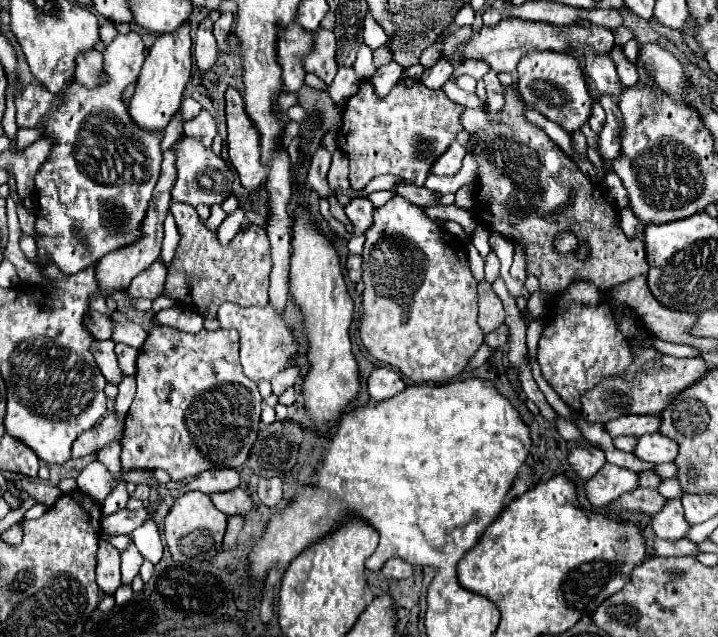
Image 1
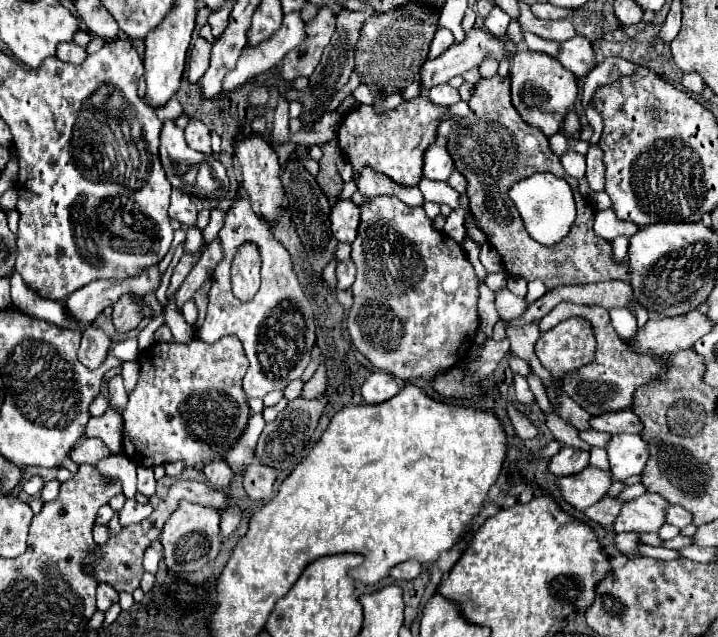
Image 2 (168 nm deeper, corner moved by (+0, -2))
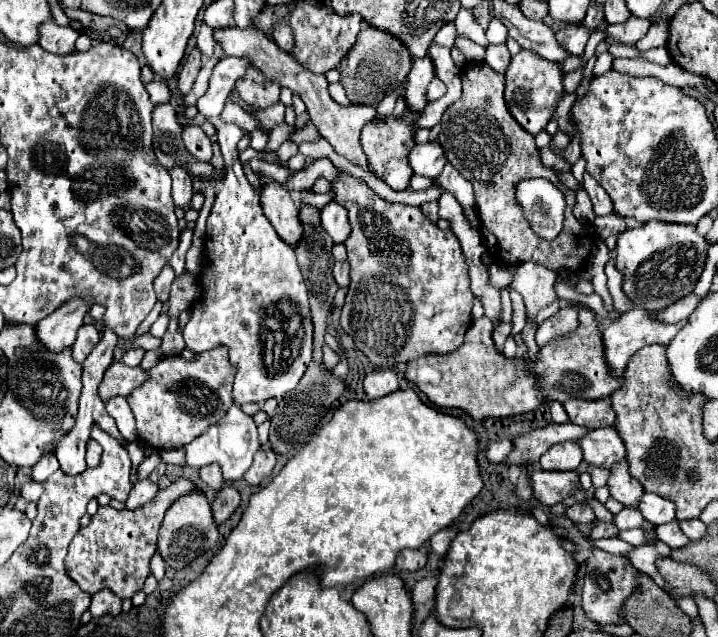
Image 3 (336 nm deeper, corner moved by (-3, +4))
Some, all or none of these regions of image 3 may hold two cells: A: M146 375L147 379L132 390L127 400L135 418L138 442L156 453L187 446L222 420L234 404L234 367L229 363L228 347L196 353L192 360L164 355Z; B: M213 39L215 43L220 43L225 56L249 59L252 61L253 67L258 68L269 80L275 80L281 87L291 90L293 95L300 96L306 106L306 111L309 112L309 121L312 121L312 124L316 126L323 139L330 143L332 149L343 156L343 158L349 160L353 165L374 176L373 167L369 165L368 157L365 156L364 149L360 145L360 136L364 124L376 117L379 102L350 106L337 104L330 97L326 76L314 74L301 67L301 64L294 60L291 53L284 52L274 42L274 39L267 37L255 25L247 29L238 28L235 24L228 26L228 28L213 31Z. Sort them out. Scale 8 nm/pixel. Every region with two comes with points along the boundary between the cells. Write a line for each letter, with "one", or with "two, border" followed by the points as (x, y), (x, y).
A: one
B: one

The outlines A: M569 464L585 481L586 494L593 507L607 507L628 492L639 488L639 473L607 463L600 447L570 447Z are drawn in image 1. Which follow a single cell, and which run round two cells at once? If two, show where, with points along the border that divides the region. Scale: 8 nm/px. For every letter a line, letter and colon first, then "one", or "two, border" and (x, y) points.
A: two, border (606, 462), (596, 473), (585, 482)

